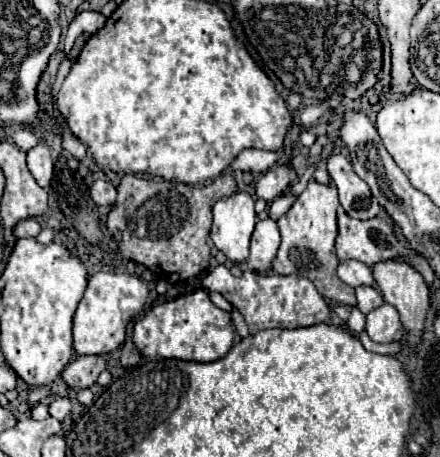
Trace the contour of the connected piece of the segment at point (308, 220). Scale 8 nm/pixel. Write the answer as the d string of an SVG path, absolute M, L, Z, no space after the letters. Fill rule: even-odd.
M314 178L308 182L306 190L298 196L294 206L278 218L278 228L282 234L282 244L278 248L278 256L274 262L274 272L282 276L298 276L308 278L316 286L316 290L338 304L356 306L354 288L344 284L336 276L338 258L334 256L334 240L338 234L336 226L336 208L338 208L338 192L336 186L322 186Z

